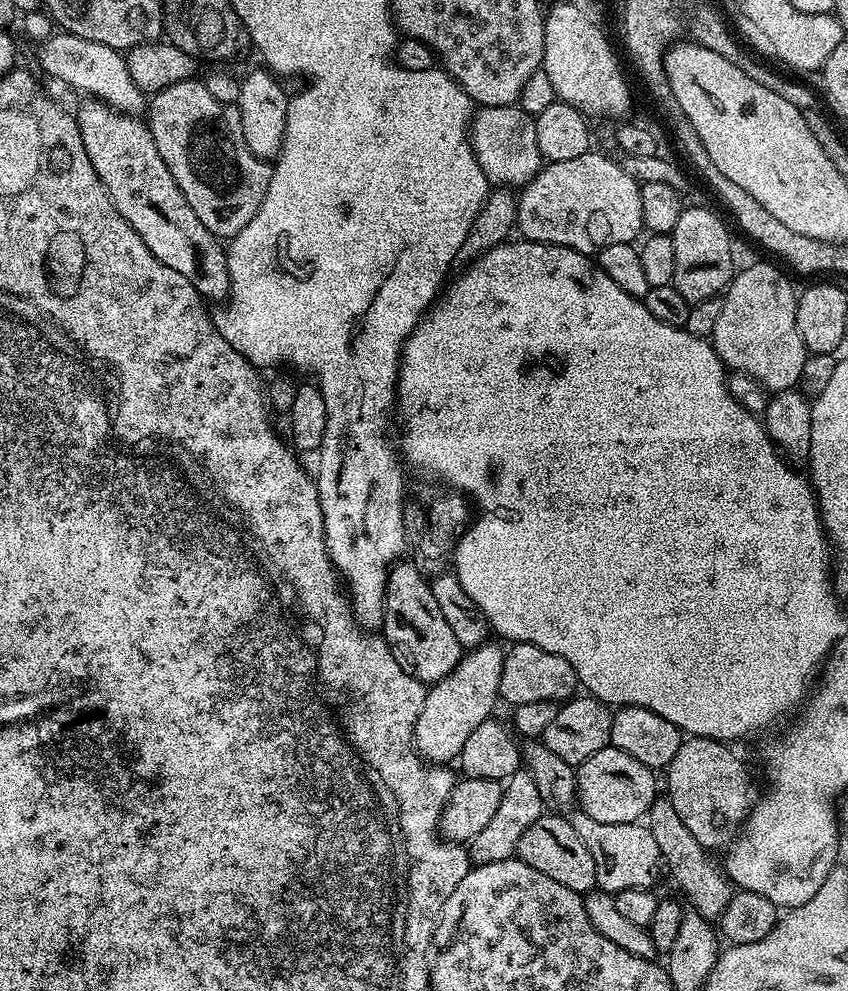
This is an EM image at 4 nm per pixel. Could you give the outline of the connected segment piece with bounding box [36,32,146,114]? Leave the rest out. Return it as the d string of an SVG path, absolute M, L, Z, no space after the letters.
M65 32L53 33L41 43L36 52L43 70L50 76L129 114L141 113L146 106L145 93L133 82L127 59L115 48Z

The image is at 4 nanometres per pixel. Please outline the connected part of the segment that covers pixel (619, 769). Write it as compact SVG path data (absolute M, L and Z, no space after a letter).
M611 746L598 750L598 754L590 754L586 762L575 765L575 770L576 799L582 811L594 818L594 822L635 824L643 821L658 797L657 773L642 766L638 758L630 758L630 754Z

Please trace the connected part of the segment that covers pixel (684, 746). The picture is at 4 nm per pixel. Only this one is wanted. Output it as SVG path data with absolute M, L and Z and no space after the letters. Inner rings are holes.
M688 736L681 739L678 754L674 754L666 769L667 798L673 803L682 824L708 850L723 842L728 824L743 825L754 803L748 768L728 748L731 747L723 740Z

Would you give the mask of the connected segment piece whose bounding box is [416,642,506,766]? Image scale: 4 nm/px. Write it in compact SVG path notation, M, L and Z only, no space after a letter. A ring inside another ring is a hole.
M492 642L480 644L461 655L460 664L449 676L425 691L416 723L416 750L425 761L441 766L455 761L462 746L466 746L466 738L470 738L470 734L474 734L474 730L493 715L492 707L498 704L500 695L505 655L505 649Z

